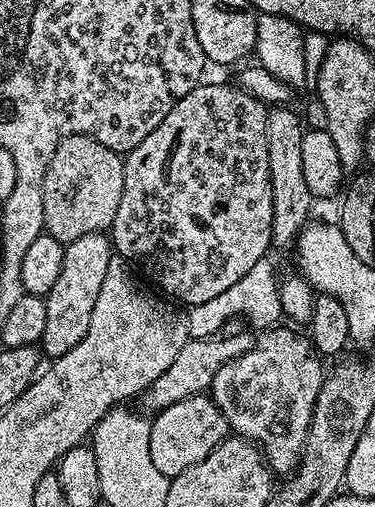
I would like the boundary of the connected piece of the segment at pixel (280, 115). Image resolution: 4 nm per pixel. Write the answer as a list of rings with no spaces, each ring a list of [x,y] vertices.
[[[271,108],[265,120],[265,136],[269,144],[269,170],[273,188],[273,228],[271,241],[276,247],[290,247],[307,224],[313,203],[309,184],[305,184],[305,172],[301,172],[301,140],[305,133],[305,122],[298,113],[289,108]]]

